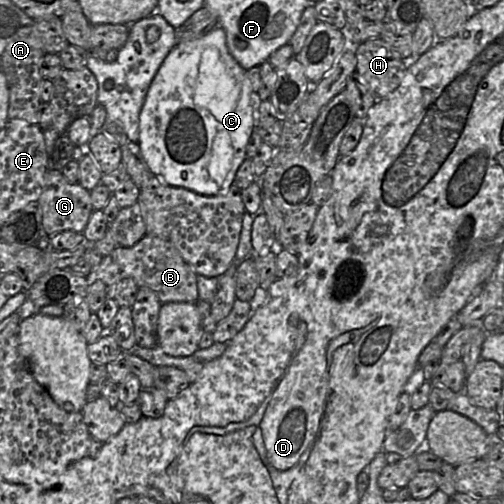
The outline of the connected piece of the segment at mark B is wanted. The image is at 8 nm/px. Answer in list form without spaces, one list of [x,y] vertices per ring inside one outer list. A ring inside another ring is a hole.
[[[146,234],[132,247],[118,246],[109,255],[104,256],[97,267],[92,268],[91,279],[101,280],[109,289],[124,278],[131,278],[137,286],[148,287],[155,292],[161,303],[195,303],[198,297],[197,274],[182,258],[176,247],[155,235]]]

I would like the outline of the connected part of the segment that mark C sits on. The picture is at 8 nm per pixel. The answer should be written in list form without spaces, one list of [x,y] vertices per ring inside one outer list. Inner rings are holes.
[[[220,26],[215,27],[201,38],[177,43],[166,56],[155,74],[139,114],[139,140],[141,154],[153,175],[171,186],[184,187],[205,196],[225,193],[233,183],[236,172],[246,156],[246,146],[254,130],[253,108],[251,104],[251,85],[244,70],[230,54],[226,33]]]

